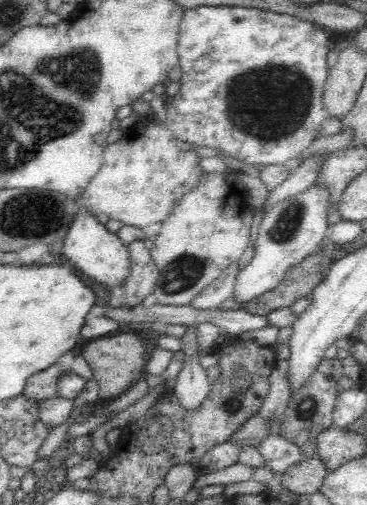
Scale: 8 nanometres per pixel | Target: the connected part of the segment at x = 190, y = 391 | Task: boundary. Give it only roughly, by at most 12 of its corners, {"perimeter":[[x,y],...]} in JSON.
{"perimeter":[[196,325],[181,337],[187,361],[169,394],[189,411],[211,391],[211,377],[197,360]]}

